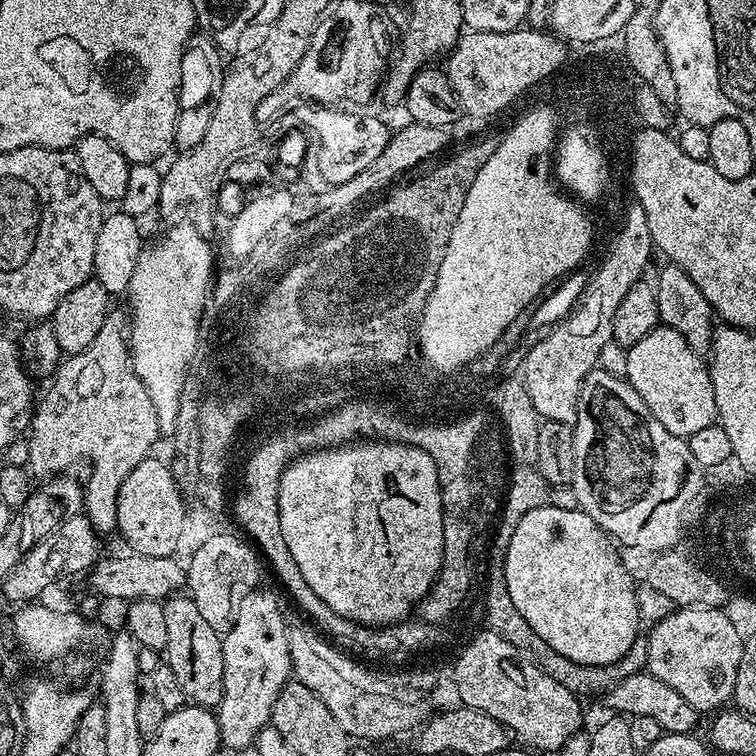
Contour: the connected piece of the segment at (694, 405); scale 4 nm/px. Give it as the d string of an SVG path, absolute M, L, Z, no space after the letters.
M657 326L642 338L642 342L634 342L634 346L628 348L628 357L626 358L626 379L628 384L646 402L650 414L670 430L670 434L683 436L685 438L698 434L702 426L710 426L717 423L716 403L714 402L714 386L712 385L712 373L705 357L696 352L678 334L678 330Z

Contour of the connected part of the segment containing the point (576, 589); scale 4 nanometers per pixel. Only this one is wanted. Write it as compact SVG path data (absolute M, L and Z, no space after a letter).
M546 506L530 510L530 514L518 522L514 538L510 538L510 546L506 550L506 590L510 590L510 599L514 606L518 606L522 618L530 622L534 634L538 634L546 646L554 646L562 658L570 658L570 662L586 666L618 662L618 658L634 646L634 638L641 631L636 584L619 551L621 549L612 537L579 508L566 510Z

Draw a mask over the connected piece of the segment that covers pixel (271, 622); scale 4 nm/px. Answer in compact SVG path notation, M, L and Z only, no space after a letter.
M264 586L246 594L239 608L236 609L236 620L228 632L223 633L222 654L224 655L224 696L215 709L216 721L220 727L220 743L255 745L256 735L270 724L272 707L280 691L284 689L292 676L290 662L290 646L288 645L289 621L284 620L280 613L280 604L272 592L267 592Z

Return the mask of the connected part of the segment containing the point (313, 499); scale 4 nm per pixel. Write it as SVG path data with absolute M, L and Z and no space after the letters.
M365 439L363 442L349 442L343 446L328 447L323 450L305 452L291 461L281 478L281 492L278 494L278 514L282 522L282 534L286 538L286 546L290 546L290 554L294 554L294 562L298 562L298 570L302 570L302 578L310 585L310 590L334 610L342 618L350 618L359 624L383 626L397 624L405 619L408 612L417 607L420 599L432 588L432 583L439 574L442 562L442 510L444 509L442 494L438 482L438 470L434 466L434 458L426 454L426 450L410 444L393 443L391 440Z

